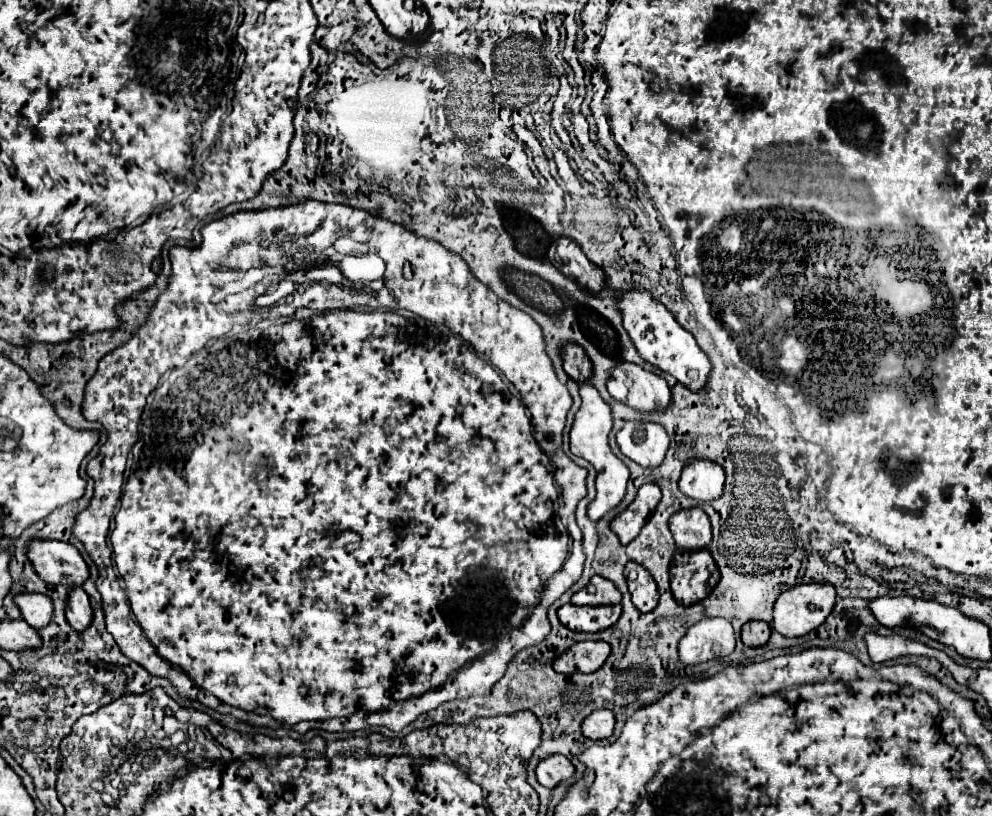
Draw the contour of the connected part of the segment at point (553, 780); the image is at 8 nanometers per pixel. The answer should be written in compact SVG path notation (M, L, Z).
M554 754L554 756L548 756L546 760L540 760L536 766L536 778L546 788L554 788L556 784L572 776L574 776L574 766L570 760L566 760L566 756Z

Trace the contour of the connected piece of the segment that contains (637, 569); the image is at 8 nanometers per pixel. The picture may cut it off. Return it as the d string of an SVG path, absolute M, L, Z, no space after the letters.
M634 560L626 564L626 572L628 572L628 588L632 594L634 606L640 612L652 612L658 604L658 588L654 578L646 568L642 568Z

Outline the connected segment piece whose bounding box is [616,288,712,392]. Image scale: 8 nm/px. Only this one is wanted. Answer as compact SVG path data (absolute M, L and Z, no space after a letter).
M632 288L632 290L624 290L618 296L616 308L622 314L622 324L624 324L626 332L630 334L636 350L640 352L640 356L646 362L660 368L662 372L672 374L676 380L680 380L690 390L696 390L696 392L704 390L712 364L710 364L708 356L696 344L694 336L676 322L674 314L670 314L664 304L660 304L656 298L652 298L650 292L642 290L642 288Z

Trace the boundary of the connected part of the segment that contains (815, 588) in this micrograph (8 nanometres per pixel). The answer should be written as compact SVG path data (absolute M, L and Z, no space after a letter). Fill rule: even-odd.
M810 582L810 584L798 584L794 588L788 588L778 596L778 600L774 604L772 628L788 638L804 636L826 620L826 616L834 608L834 600L836 600L836 590L828 582Z

